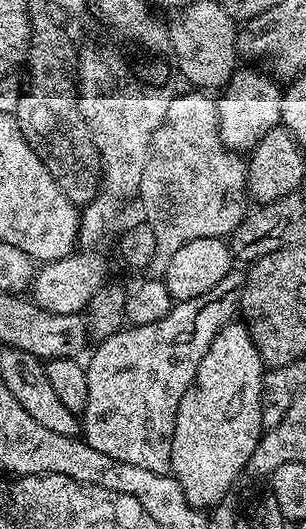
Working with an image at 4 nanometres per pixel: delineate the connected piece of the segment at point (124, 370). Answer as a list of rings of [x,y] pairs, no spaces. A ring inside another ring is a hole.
[[[231,270],[227,277],[223,277],[223,281],[219,281],[219,285],[215,285],[215,289],[203,293],[203,297],[180,300],[170,309],[167,317],[142,327],[126,326],[111,337],[100,340],[97,348],[92,348],[85,369],[87,405],[83,416],[83,439],[91,445],[91,449],[99,449],[99,453],[107,453],[107,457],[115,457],[115,461],[127,461],[127,465],[151,469],[151,473],[164,475],[170,470],[171,441],[175,433],[179,401],[183,401],[183,393],[187,393],[199,369],[199,361],[203,361],[203,353],[207,353],[211,341],[215,341],[226,323],[236,316],[233,314],[238,314],[237,294],[242,286],[242,272]]]

